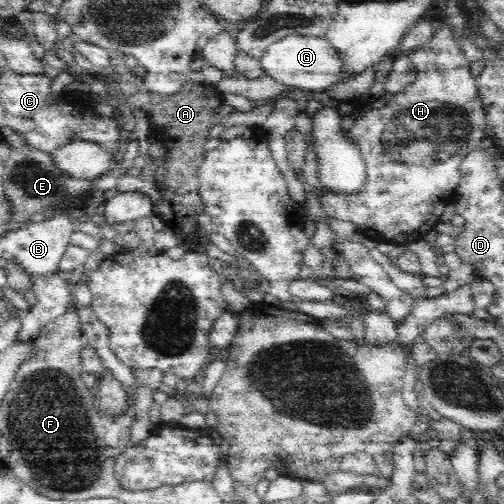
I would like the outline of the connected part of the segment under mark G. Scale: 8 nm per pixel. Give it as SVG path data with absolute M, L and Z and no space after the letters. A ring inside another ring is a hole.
M290 35L270 47L259 60L261 68L282 85L302 91L323 91L346 78L346 63L325 36Z

